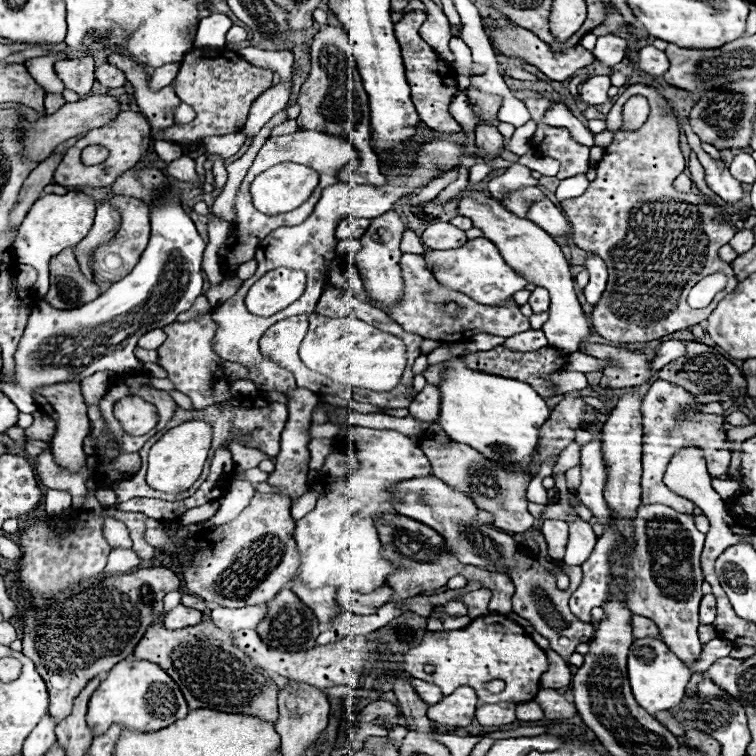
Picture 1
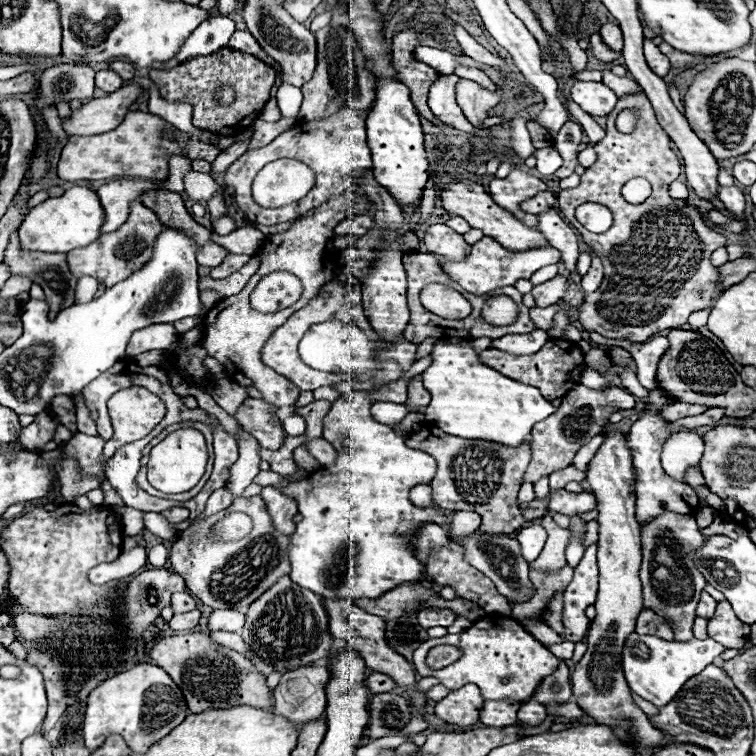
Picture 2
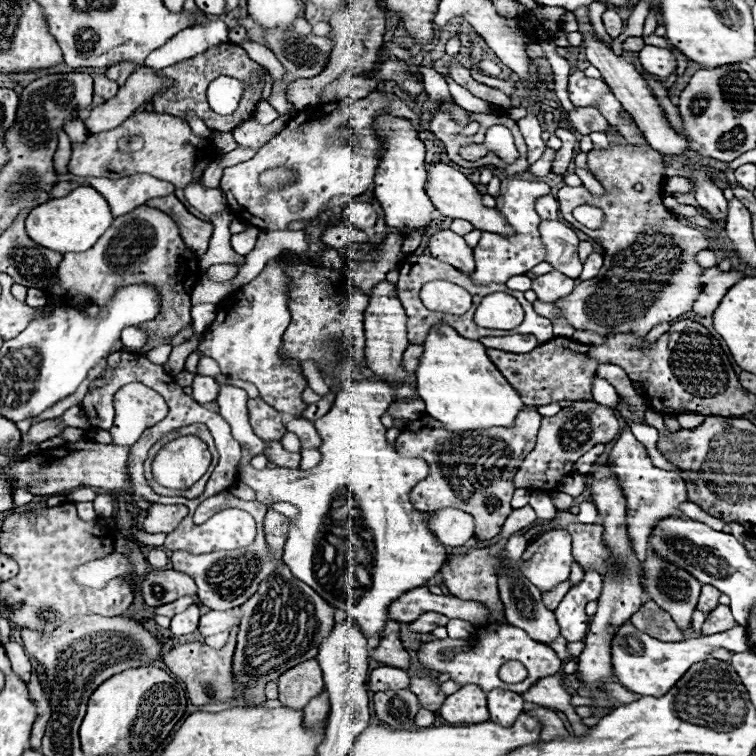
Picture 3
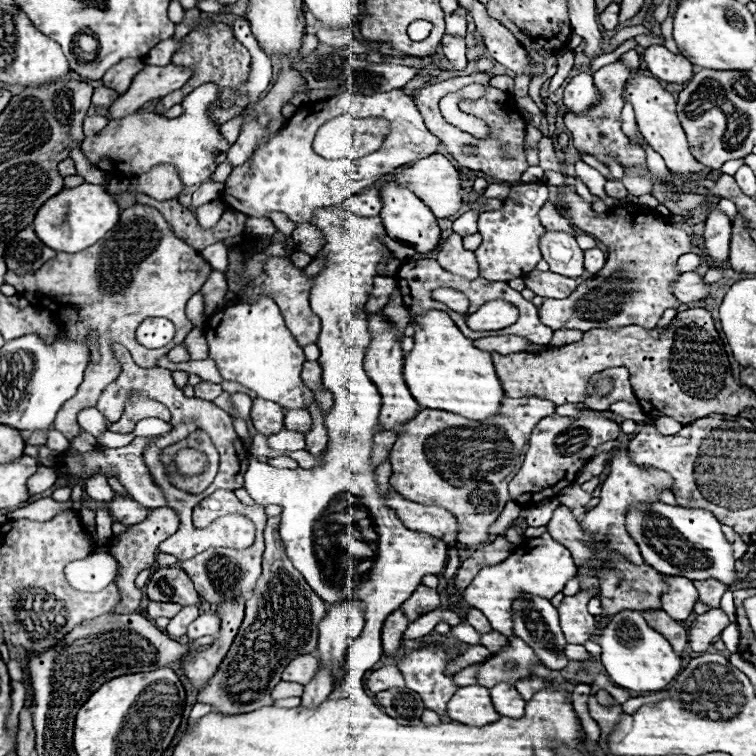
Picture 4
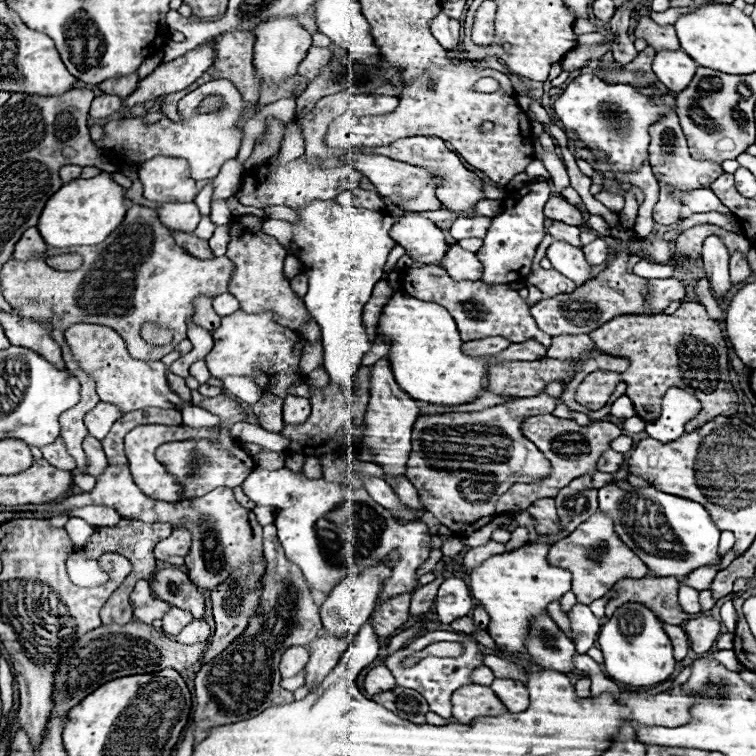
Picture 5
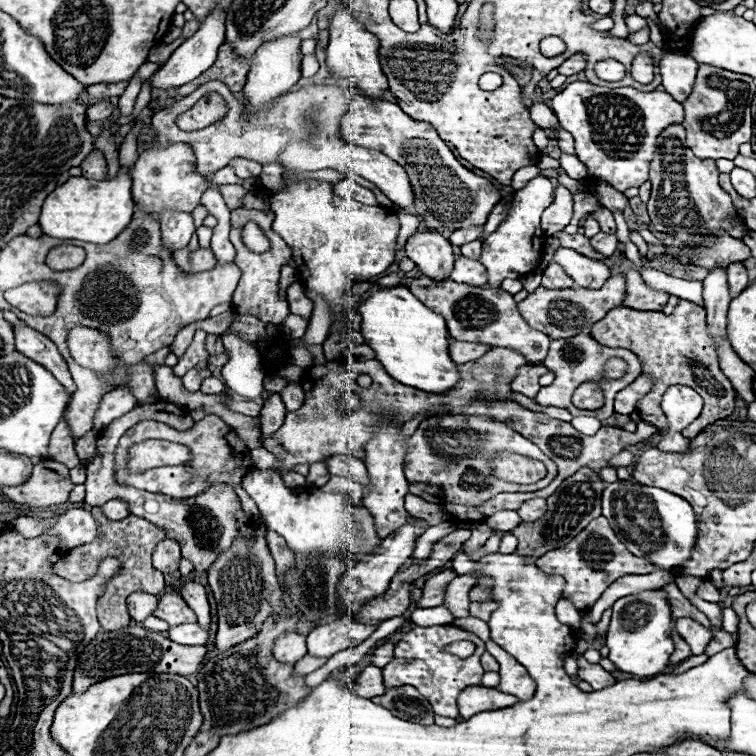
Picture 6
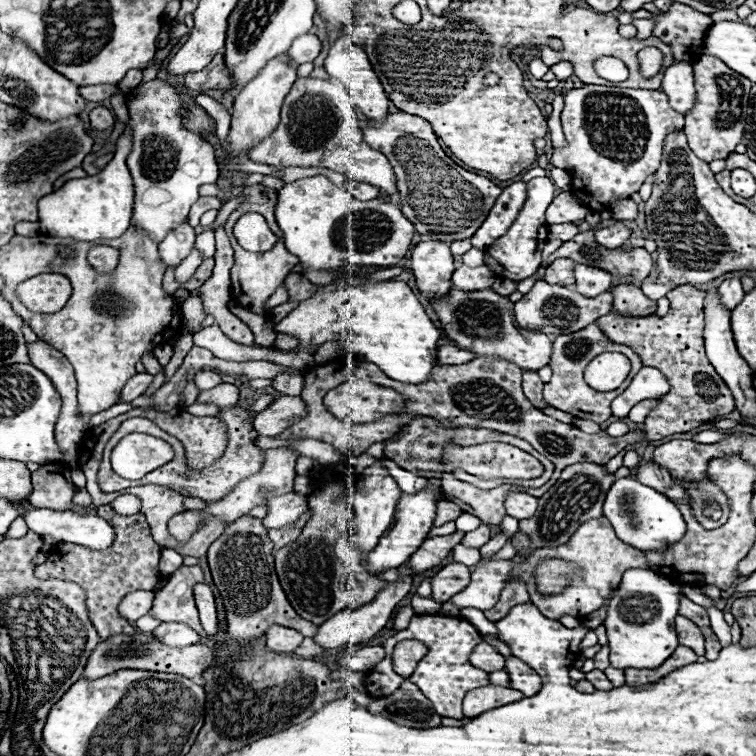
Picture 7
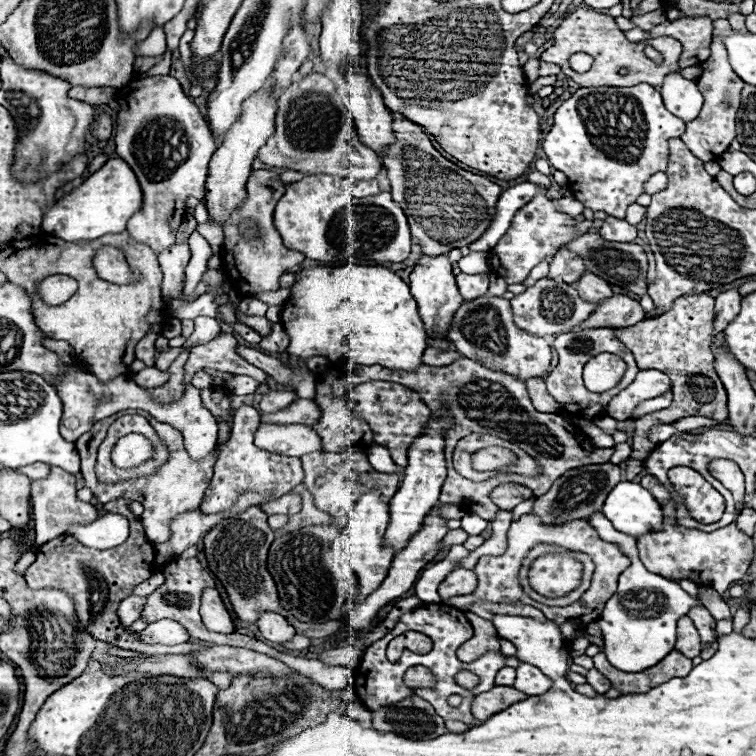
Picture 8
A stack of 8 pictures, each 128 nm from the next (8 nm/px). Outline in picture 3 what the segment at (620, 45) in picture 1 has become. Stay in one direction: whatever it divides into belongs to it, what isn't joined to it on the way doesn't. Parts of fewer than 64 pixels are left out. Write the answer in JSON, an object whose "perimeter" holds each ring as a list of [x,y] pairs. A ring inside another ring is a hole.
{"perimeter":[[[606,10],[606,12],[602,14],[602,20],[604,20],[604,26],[606,26],[606,32],[608,32],[612,38],[618,38],[618,36],[622,34],[624,22],[622,22],[622,18],[618,16],[616,10]]]}

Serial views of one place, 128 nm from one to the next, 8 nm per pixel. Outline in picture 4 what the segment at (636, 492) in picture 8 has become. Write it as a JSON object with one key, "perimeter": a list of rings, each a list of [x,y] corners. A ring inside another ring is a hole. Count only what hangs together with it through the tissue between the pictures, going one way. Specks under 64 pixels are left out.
{"perimeter":[[[664,502],[634,504],[626,512],[626,530],[638,544],[644,562],[664,576],[686,576],[688,580],[716,578],[728,586],[736,584],[732,544],[726,542],[720,522],[708,510]]]}

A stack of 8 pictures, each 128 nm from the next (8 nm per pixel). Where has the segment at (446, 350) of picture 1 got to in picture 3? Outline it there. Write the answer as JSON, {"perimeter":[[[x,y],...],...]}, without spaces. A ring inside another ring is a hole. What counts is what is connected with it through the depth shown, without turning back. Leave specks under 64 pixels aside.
{"perimeter":[[[350,350],[342,354],[336,362],[330,362],[326,378],[334,382],[336,386],[336,400],[328,414],[318,418],[314,422],[320,438],[322,438],[322,460],[312,470],[288,470],[288,468],[264,468],[256,470],[248,464],[248,468],[242,472],[240,482],[250,486],[256,492],[256,500],[264,504],[272,502],[288,502],[298,508],[298,516],[290,518],[288,528],[288,540],[284,546],[284,564],[292,570],[292,574],[314,588],[330,606],[348,612],[362,628],[368,650],[376,648],[380,642],[380,632],[384,630],[384,624],[388,620],[388,604],[396,600],[396,596],[402,596],[404,592],[418,588],[420,584],[426,584],[432,576],[440,572],[440,566],[446,560],[444,546],[432,536],[424,524],[424,512],[418,512],[410,504],[410,490],[416,482],[428,476],[428,464],[422,458],[404,458],[394,448],[386,444],[386,428],[380,422],[380,416],[388,410],[388,406],[394,400],[394,388],[390,388],[386,382],[370,380],[370,370],[364,370],[362,364],[354,362],[350,356]],[[350,496],[354,506],[360,510],[356,516],[358,524],[370,532],[370,540],[360,538],[354,530],[354,526],[334,522],[326,514],[332,508],[332,502],[336,498]]]}

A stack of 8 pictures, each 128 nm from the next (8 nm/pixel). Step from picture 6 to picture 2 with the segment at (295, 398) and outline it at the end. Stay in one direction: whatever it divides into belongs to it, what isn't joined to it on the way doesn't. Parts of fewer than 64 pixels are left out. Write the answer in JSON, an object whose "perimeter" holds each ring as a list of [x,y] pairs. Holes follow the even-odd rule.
{"perimeter":[[[324,438],[306,440],[302,446],[306,446],[306,450],[308,450],[308,452],[310,452],[322,466],[334,464],[334,460],[336,460],[336,452],[334,452],[334,448],[332,448]]]}

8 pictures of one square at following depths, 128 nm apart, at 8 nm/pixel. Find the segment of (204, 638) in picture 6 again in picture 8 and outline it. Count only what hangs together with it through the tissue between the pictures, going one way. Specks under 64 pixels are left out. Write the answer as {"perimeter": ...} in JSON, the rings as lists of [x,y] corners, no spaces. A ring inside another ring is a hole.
{"perimeter":[[[174,620],[152,622],[138,634],[138,638],[144,644],[162,644],[162,646],[174,646],[190,640],[188,632]]]}

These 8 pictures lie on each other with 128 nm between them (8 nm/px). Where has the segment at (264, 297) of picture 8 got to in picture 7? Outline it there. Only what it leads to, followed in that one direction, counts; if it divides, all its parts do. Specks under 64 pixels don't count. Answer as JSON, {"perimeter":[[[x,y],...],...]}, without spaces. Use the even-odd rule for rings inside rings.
{"perimeter":[[[294,272],[284,280],[284,286],[288,292],[288,300],[296,300],[296,302],[308,298],[314,292],[314,284],[310,284],[306,278],[302,278],[300,274],[294,274]]]}

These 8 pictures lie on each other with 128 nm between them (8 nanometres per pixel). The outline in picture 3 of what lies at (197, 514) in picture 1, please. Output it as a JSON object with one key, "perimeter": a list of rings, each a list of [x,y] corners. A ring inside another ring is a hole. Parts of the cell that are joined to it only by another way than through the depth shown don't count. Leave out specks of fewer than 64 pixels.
{"perimeter":[[[152,504],[148,508],[148,516],[144,518],[144,530],[150,534],[170,534],[178,528],[180,520],[188,514],[188,508],[184,506],[164,506],[164,504]]]}

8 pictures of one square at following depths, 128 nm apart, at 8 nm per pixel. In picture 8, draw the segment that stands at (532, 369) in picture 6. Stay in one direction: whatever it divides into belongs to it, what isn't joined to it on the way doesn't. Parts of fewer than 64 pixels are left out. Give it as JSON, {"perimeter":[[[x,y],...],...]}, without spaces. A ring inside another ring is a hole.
{"perimeter":[[[532,378],[526,382],[532,404],[538,412],[558,412],[560,404],[556,404],[556,400],[552,400],[552,396],[548,396],[548,390],[544,386],[544,378]]]}

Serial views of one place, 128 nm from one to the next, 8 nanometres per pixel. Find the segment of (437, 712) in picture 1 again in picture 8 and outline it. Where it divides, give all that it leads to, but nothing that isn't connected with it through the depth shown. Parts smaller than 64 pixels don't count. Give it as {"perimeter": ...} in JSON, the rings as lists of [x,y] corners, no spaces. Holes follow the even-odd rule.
{"perimeter":[[[496,686],[490,692],[484,692],[474,698],[472,702],[472,714],[478,720],[488,720],[488,716],[494,716],[496,712],[502,712],[502,708],[508,708],[510,704],[516,704],[520,700],[526,700],[528,694],[518,692],[512,686]]]}

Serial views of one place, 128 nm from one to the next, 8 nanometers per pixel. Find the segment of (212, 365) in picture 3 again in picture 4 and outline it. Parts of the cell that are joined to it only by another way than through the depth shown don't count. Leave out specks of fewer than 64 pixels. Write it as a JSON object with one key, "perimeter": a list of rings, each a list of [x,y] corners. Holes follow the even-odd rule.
{"perimeter":[[[188,360],[188,362],[178,362],[178,364],[172,364],[168,366],[168,370],[182,370],[182,372],[188,372],[188,374],[198,374],[202,380],[208,380],[208,382],[214,382],[214,384],[220,384],[222,378],[218,373],[216,366],[210,366],[212,362],[210,360]]]}

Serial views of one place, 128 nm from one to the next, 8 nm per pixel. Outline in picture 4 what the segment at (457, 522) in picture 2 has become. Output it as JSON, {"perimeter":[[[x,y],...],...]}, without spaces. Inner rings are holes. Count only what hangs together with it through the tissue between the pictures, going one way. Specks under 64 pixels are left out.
{"perimeter":[[[388,462],[378,466],[376,472],[378,472],[378,488],[384,496],[384,504],[388,504],[394,512],[398,512],[398,518],[404,522],[406,528],[412,528],[416,532],[426,532],[434,538],[440,538],[446,544],[456,542],[458,524],[450,512],[438,506],[422,506],[422,504],[410,502],[402,498],[396,490],[392,490],[388,482],[388,474],[390,474]]]}

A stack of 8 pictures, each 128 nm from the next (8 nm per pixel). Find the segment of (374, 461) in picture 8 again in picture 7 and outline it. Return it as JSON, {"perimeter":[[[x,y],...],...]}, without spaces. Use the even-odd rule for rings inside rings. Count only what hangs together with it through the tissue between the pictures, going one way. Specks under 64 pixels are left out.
{"perimeter":[[[382,458],[382,460],[384,460],[384,466],[388,468],[388,474],[400,484],[400,490],[402,490],[402,492],[418,492],[418,490],[422,490],[422,488],[428,484],[426,478],[420,478],[420,476],[416,476],[416,474],[404,472],[404,470],[398,468],[392,460],[388,460],[388,458]]]}

